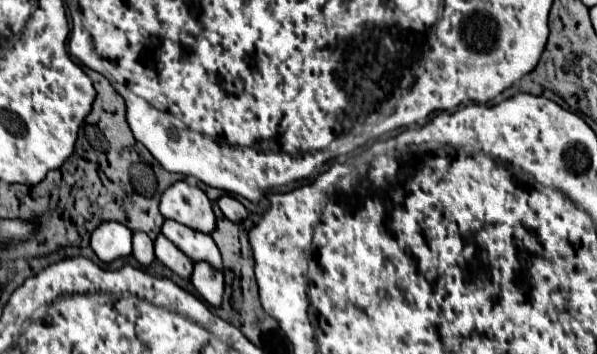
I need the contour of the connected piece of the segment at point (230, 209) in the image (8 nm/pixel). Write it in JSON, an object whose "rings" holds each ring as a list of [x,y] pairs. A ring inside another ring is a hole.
{"rings":[[[223,195],[219,201],[217,201],[219,209],[223,211],[223,215],[233,221],[233,223],[241,223],[247,219],[247,209],[235,199],[235,197],[229,197],[229,195]]]}

